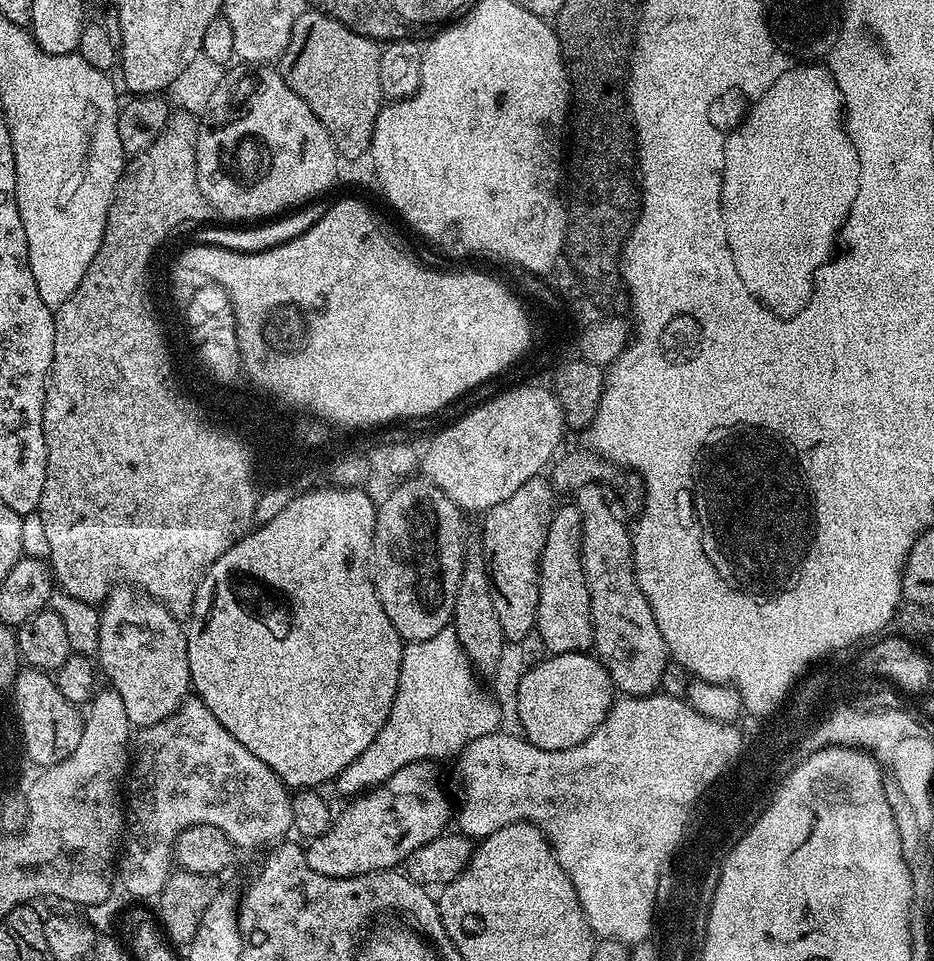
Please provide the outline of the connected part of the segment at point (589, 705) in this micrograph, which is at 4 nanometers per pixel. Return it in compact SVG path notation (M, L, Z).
M557 652L541 664L531 665L517 682L519 731L525 740L542 750L566 750L578 746L606 718L614 703L610 674L595 655L588 652Z

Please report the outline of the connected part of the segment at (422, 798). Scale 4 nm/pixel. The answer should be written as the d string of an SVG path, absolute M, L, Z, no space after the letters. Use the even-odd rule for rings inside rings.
M419 760L410 763L386 782L355 797L344 812L333 819L329 829L305 845L307 865L323 877L356 877L366 873L391 871L403 865L414 850L443 833L442 826L452 818L450 802L438 778L439 765L435 761Z

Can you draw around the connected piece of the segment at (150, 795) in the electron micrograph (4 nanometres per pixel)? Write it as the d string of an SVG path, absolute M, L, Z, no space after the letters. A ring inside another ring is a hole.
M187 698L169 717L156 725L141 727L135 733L134 747L130 752L130 771L126 776L126 831L122 836L122 851L118 856L119 883L121 880L125 890L132 896L158 897L174 868L174 849L178 834L182 834L182 830L195 824L218 826L218 830L222 830L222 834L226 834L226 838L230 838L230 842L240 850L256 848L259 844L269 843L268 845L271 845L273 842L287 837L284 835L290 832L291 806L289 799L289 789L278 778L278 774L274 774L274 770L270 770L270 766L260 763L260 759L255 754L250 754L250 750L246 750L246 746L242 746L242 742L238 742L238 738L234 738L234 734L230 734L230 730L226 730L226 726L222 726L222 722L218 722L218 718L214 718L214 714L210 714L208 707L199 698Z

